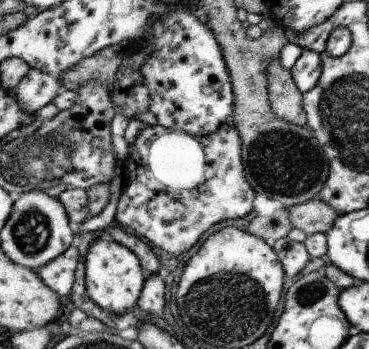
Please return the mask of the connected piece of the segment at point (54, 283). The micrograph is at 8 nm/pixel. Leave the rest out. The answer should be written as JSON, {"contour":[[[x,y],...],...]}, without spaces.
{"contour":[[[70,246],[60,256],[35,270],[38,271],[38,276],[41,276],[51,289],[54,289],[54,292],[60,296],[68,296],[75,279],[77,266],[80,263],[82,260],[79,258],[78,249]]]}

